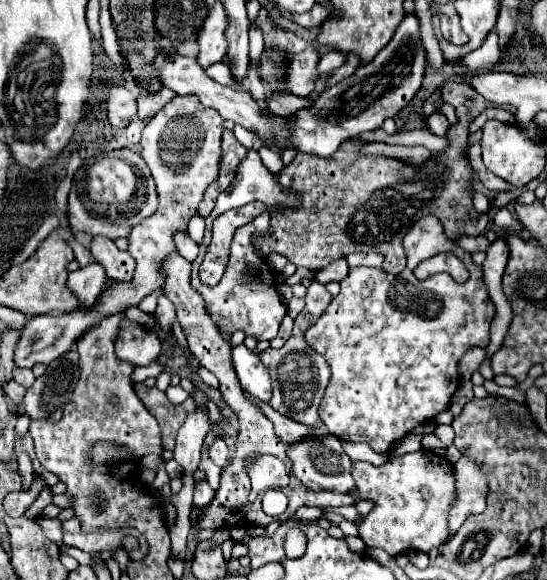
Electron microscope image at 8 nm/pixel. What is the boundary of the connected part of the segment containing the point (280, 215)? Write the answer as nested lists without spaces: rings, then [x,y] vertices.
[[[469,73],[469,75],[463,77],[463,81],[449,81],[449,83],[443,85],[443,89],[441,89],[443,101],[445,101],[445,103],[451,103],[451,105],[455,107],[455,111],[457,111],[457,123],[451,127],[451,147],[447,147],[445,153],[433,153],[433,157],[429,157],[429,159],[427,159],[425,163],[421,163],[421,165],[411,165],[411,163],[405,163],[405,161],[401,161],[401,159],[383,157],[383,155],[371,155],[371,157],[359,155],[361,149],[363,149],[363,145],[365,145],[365,141],[361,141],[361,139],[347,139],[347,141],[343,141],[343,145],[341,145],[341,147],[337,149],[337,153],[333,153],[331,157],[307,157],[307,155],[295,157],[295,159],[279,173],[279,183],[297,189],[297,193],[301,193],[301,197],[303,197],[303,205],[301,205],[299,209],[275,209],[273,237],[267,239],[267,241],[259,241],[259,251],[261,251],[265,257],[267,257],[271,251],[281,253],[281,255],[285,255],[291,263],[295,263],[297,267],[305,267],[305,269],[311,269],[311,271],[323,269],[323,267],[327,267],[331,261],[335,261],[335,259],[339,259],[339,257],[345,257],[345,255],[349,255],[349,253],[355,253],[355,251],[367,251],[367,253],[369,253],[369,251],[375,251],[375,253],[383,253],[383,257],[385,257],[383,269],[385,269],[387,273],[397,275],[397,273],[401,273],[403,267],[405,267],[405,251],[403,251],[403,237],[405,237],[405,233],[409,231],[409,227],[411,227],[415,221],[419,221],[421,217],[425,217],[425,215],[429,215],[429,213],[435,215],[435,217],[441,221],[441,225],[445,227],[445,235],[447,235],[449,239],[455,239],[455,237],[461,235],[461,233],[467,233],[467,235],[481,235],[481,233],[485,231],[485,227],[487,227],[489,217],[483,215],[483,213],[479,213],[479,211],[473,207],[473,203],[471,203],[471,197],[473,197],[473,185],[471,185],[473,167],[471,167],[469,157],[467,157],[465,151],[467,151],[467,139],[469,139],[469,125],[471,125],[471,121],[473,121],[483,109],[491,107],[493,103],[489,103],[487,99],[483,99],[483,97],[467,83],[467,81],[471,81],[471,77],[473,77],[473,75]]]

